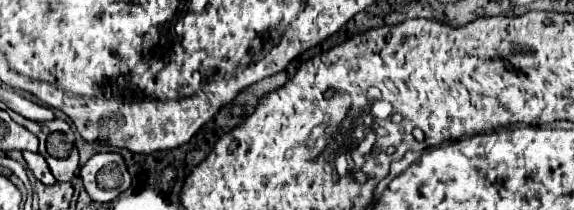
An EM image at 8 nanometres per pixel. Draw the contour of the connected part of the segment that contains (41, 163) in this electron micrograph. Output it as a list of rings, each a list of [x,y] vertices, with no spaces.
[[[24,152],[24,160],[28,164],[28,168],[32,170],[32,174],[36,176],[36,180],[40,180],[42,184],[46,186],[52,186],[56,182],[56,178],[52,176],[46,160],[40,156],[40,154],[34,154],[34,152]]]

